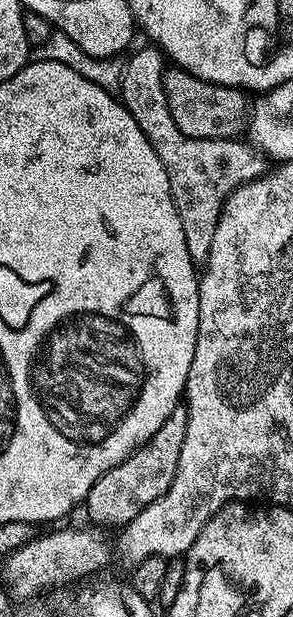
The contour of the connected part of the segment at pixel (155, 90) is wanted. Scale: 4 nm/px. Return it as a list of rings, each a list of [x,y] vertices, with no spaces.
[[[147,46],[141,51],[133,50],[127,56],[129,59],[123,60],[118,98],[130,117],[138,121],[138,129],[146,133],[146,141],[154,145],[154,153],[158,153],[158,161],[162,161],[162,169],[166,169],[166,177],[170,181],[170,193],[182,221],[182,231],[186,233],[186,249],[190,249],[193,263],[203,265],[208,261],[210,241],[214,241],[214,229],[220,220],[225,201],[237,187],[265,174],[266,159],[239,138],[186,137],[186,133],[174,125],[170,105],[166,105],[166,93],[162,85],[165,56],[155,46]]]

